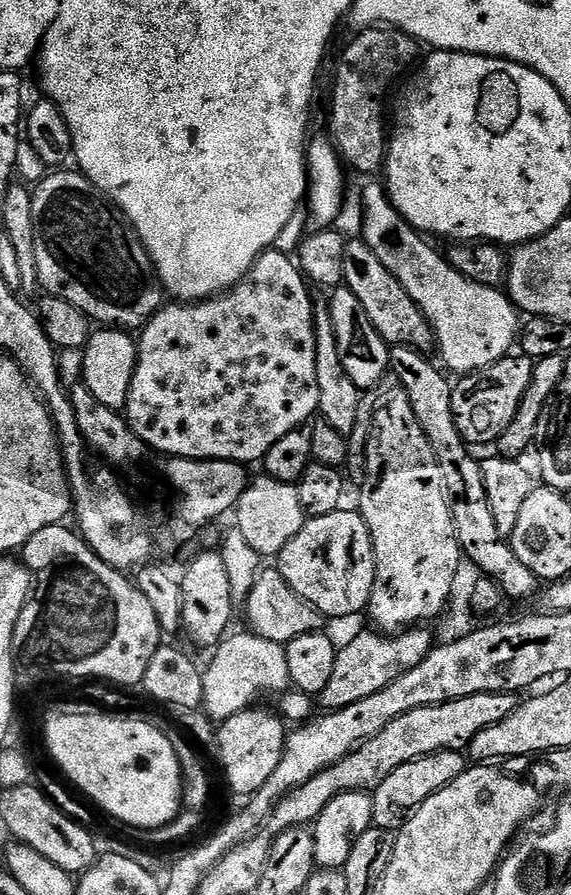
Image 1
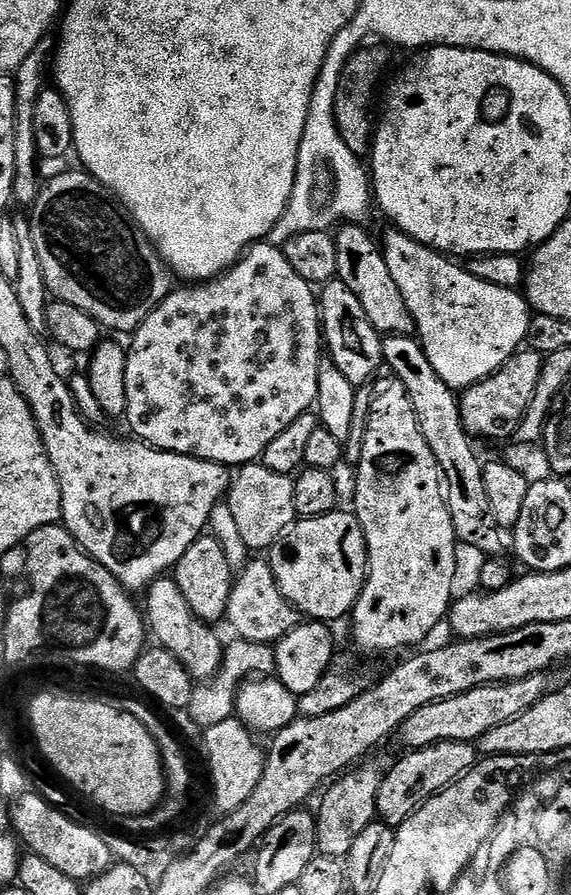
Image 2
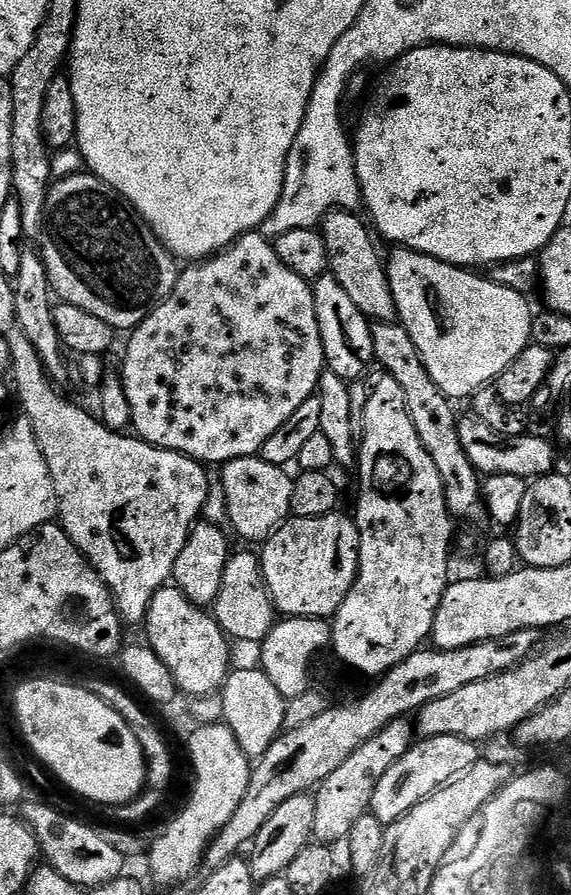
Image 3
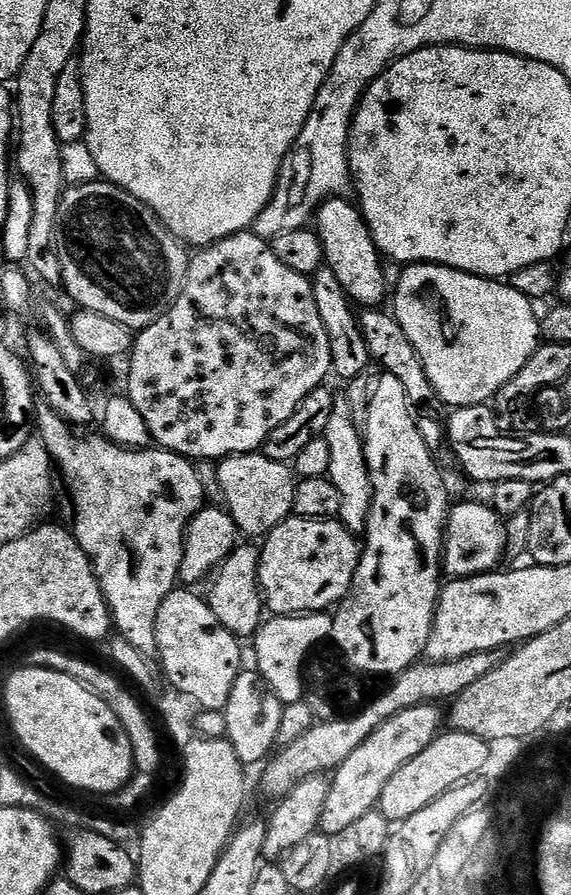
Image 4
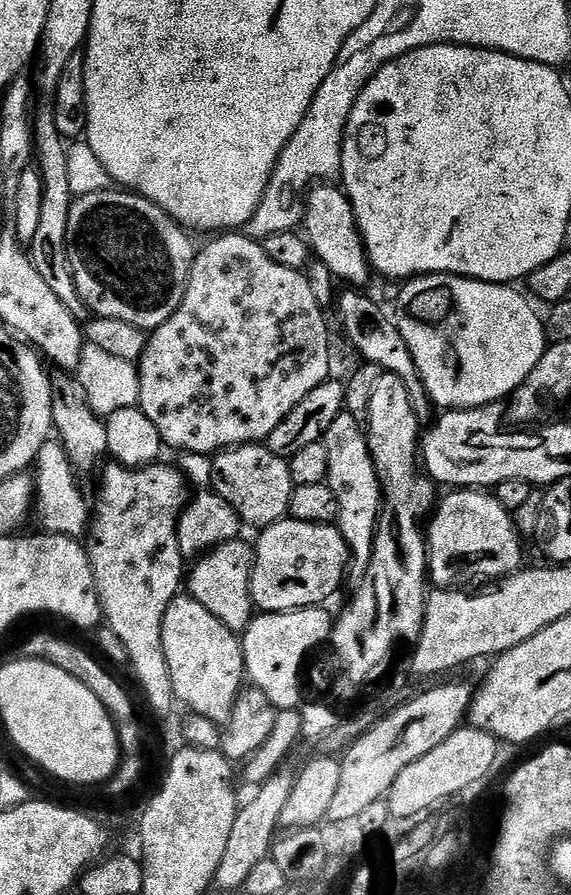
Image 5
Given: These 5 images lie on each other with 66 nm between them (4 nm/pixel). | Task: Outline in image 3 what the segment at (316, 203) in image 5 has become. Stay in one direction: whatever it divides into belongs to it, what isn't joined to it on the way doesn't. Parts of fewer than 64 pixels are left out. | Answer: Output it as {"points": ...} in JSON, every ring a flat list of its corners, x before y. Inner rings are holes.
{"points":[[329,212,322,225,326,250,328,251,328,267,330,275,338,278,350,294,354,306,362,310,362,314,372,322,392,322,397,319,394,294,390,290,388,270,385,261,376,253,376,244,372,241,373,233,369,225,360,221,355,212]]}

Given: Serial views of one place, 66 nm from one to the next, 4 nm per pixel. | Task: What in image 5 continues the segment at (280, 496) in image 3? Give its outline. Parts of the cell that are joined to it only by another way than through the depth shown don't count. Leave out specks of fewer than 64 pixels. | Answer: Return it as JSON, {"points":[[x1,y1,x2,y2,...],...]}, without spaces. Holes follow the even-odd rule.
{"points":[[263,443,225,448,212,456,212,488,230,502,247,527,249,524,255,530,263,530,285,519,293,487,288,460,271,452]]}

